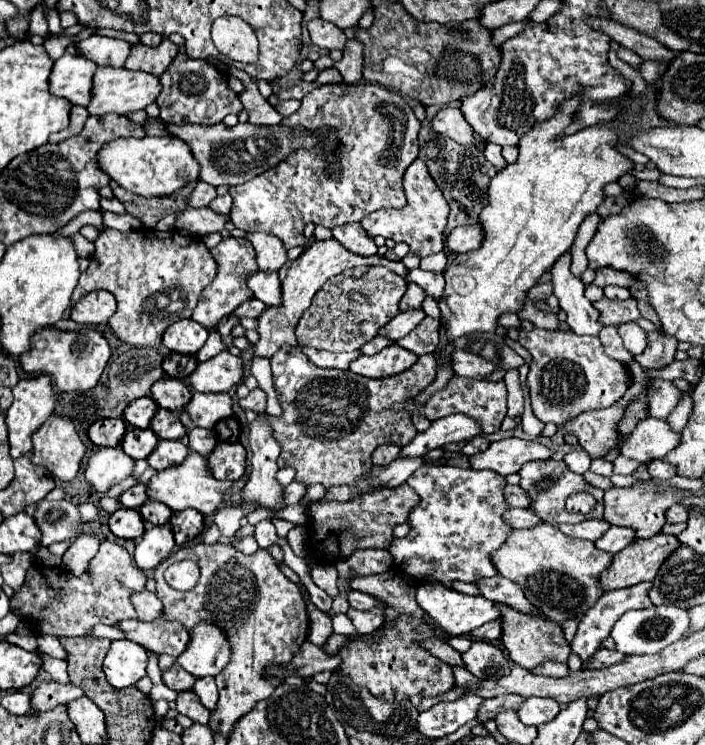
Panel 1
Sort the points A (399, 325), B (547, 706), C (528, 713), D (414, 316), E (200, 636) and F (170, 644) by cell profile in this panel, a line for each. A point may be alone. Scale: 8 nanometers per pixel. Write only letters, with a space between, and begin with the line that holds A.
A D
B C
E
F

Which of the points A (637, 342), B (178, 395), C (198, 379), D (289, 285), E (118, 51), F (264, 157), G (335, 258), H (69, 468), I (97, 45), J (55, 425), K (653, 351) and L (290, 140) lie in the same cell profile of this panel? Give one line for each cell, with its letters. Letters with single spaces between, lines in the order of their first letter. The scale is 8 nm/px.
A
B
C
D G
E I
F L
H J
K

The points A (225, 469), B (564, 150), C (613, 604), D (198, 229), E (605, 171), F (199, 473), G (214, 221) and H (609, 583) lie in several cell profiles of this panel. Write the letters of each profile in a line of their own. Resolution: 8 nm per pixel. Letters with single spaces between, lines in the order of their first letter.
A
B E
C
D G
F
H

